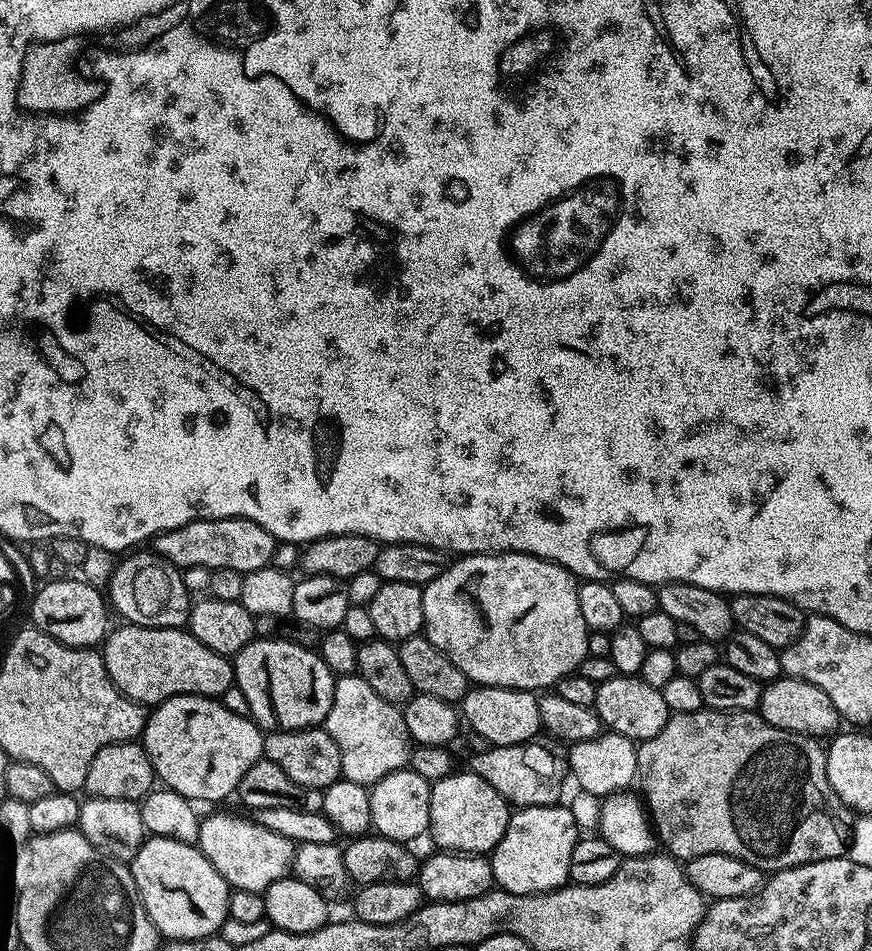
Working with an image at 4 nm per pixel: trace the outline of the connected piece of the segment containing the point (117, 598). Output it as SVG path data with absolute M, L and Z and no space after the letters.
M136 550L131 553L132 560L124 560L115 565L113 567L111 576L107 580L106 583L106 592L107 595L110 597L110 604L113 609L116 608L118 611L121 612L122 615L124 615L123 619L127 621L129 624L137 624L138 626L146 626L147 628L184 628L185 625L188 623L188 617L192 610L192 605L194 603L193 597L188 597L188 588L186 585L184 585L184 580L182 577L181 569L177 568L175 564L171 564L168 560L161 560L157 557L155 551L148 550L148 552L140 552L144 550Z

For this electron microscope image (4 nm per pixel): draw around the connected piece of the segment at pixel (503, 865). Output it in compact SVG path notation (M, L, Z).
M556 804L521 807L509 815L506 834L502 834L502 842L490 853L493 881L503 891L514 894L553 892L569 883L570 854L574 854L578 829L571 807L560 807Z

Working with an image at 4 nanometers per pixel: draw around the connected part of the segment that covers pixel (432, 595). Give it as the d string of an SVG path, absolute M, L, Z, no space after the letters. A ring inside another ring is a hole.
M497 552L495 554L468 554L457 564L449 563L438 578L423 585L424 598L424 626L423 635L428 637L430 643L438 646L462 674L468 676L473 685L486 688L523 688L525 690L548 690L556 685L562 677L571 676L580 667L580 663L588 657L588 627L582 618L582 609L578 606L578 580L568 569L549 560L537 556L527 556L525 552Z

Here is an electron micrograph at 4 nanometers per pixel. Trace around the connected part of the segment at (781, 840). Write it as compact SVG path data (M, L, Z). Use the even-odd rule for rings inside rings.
M701 710L690 714L669 715L666 726L662 726L662 730L654 734L654 738L639 741L636 749L636 775L641 788L639 791L642 793L650 823L662 848L664 844L663 851L667 855L675 856L681 862L702 858L702 854L726 854L759 868L764 874L781 872L783 868L797 868L810 862L822 862L845 855L854 816L830 786L830 778L826 770L828 758L822 744L820 748L820 744L819 739L803 736L797 732L787 732L778 726L770 726L770 722L762 719L759 711L756 710L750 712Z

